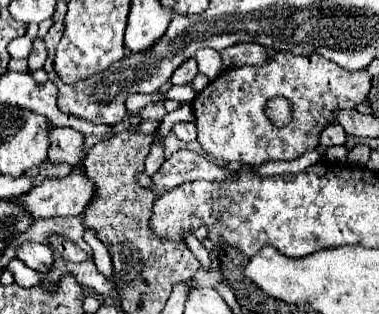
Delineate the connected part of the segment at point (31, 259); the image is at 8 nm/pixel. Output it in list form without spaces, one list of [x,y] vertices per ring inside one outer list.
[[[26,240],[26,242],[22,242],[22,244],[18,246],[16,256],[18,256],[28,268],[32,268],[32,270],[36,270],[36,272],[46,272],[46,270],[50,270],[50,266],[52,266],[52,262],[54,262],[50,246],[38,244],[38,242],[30,242],[30,240]]]

